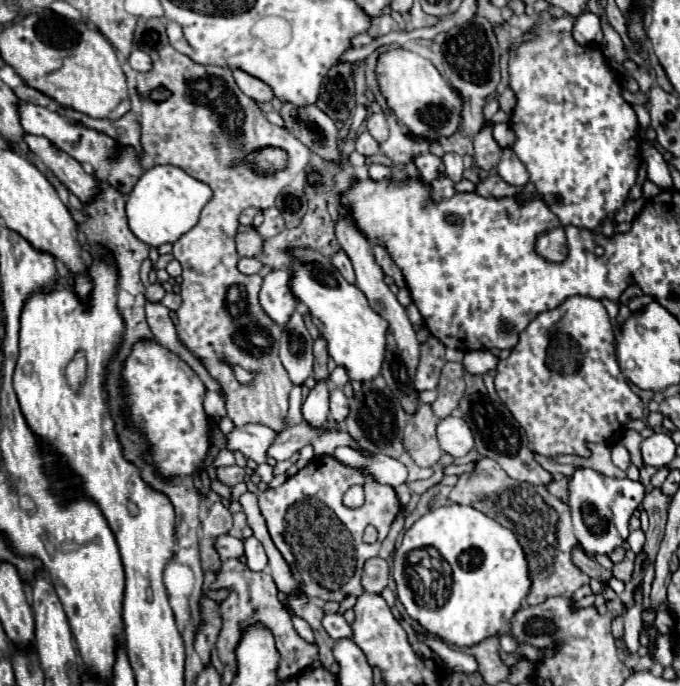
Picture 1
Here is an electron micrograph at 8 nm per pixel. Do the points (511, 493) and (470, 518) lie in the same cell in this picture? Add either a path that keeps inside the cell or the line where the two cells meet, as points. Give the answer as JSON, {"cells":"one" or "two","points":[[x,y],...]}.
{"cells":"two","points":[[451,502],[458,505],[475,507],[482,511],[482,513],[489,515],[494,521],[498,521],[504,527],[514,531],[526,554],[530,575]]}

